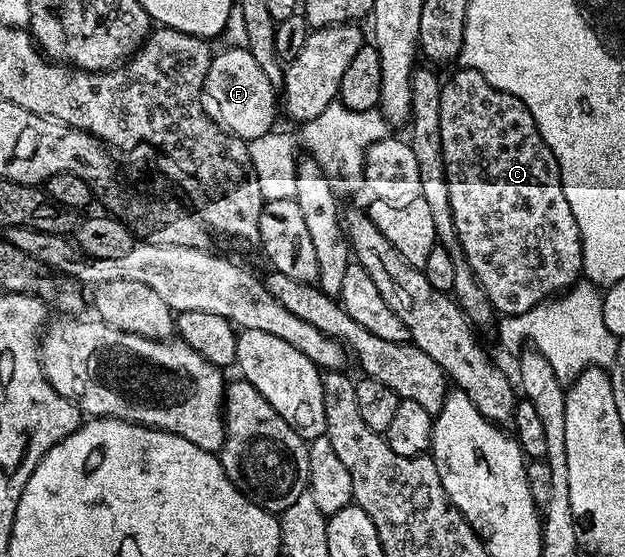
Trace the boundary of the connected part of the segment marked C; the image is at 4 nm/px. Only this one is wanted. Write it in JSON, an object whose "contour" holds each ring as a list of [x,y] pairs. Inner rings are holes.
{"contour":[[[470,67],[457,69],[450,79],[441,84],[439,97],[439,133],[443,133],[443,161],[445,162],[445,180],[447,181],[447,197],[451,201],[451,217],[455,221],[457,240],[465,254],[465,264],[475,273],[479,285],[491,301],[494,312],[498,316],[525,314],[532,307],[545,300],[550,300],[568,291],[572,285],[582,278],[585,262],[581,248],[579,225],[575,221],[575,213],[571,213],[571,205],[567,205],[567,193],[563,193],[561,170],[557,164],[555,153],[543,141],[539,133],[539,125],[535,125],[535,117],[531,117],[531,109],[506,91],[495,89],[481,73]]]}

